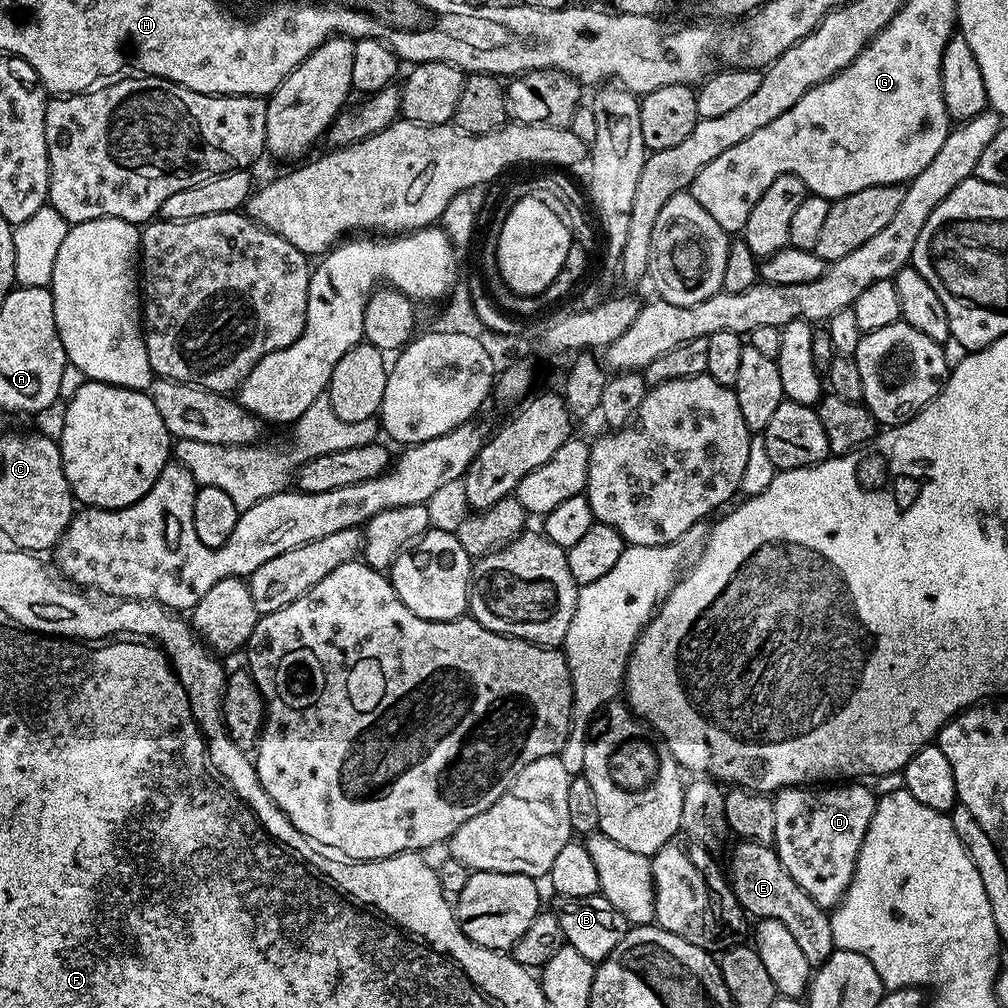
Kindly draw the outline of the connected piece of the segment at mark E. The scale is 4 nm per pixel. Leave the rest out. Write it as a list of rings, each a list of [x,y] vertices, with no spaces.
[[[740,840],[737,845],[732,852],[732,861],[729,862],[728,868],[726,864],[726,875],[731,883],[732,893],[736,895],[736,901],[740,903],[741,908],[749,917],[756,916],[755,918],[760,920],[782,922],[782,926],[786,926],[786,930],[790,930],[791,936],[798,941],[802,954],[806,954],[806,962],[810,962],[813,966],[826,962],[826,958],[830,958],[830,954],[837,951],[832,933],[831,915],[820,908],[818,902],[814,902],[814,898],[810,898],[810,894],[806,894],[806,890],[802,890],[802,886],[798,886],[794,878],[790,878],[790,874],[786,874],[786,866],[782,866],[775,847],[759,844],[753,840]]]

